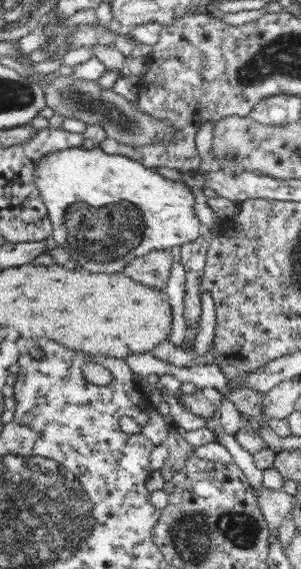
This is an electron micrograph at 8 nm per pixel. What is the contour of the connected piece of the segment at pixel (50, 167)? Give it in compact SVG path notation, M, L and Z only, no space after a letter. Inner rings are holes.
M74 144L73 148L48 154L36 164L35 182L52 221L52 238L79 268L88 272L119 273L134 258L152 250L181 248L200 237L201 222L194 212L195 191L183 182L167 180L140 162L106 154L100 146L84 150Z

